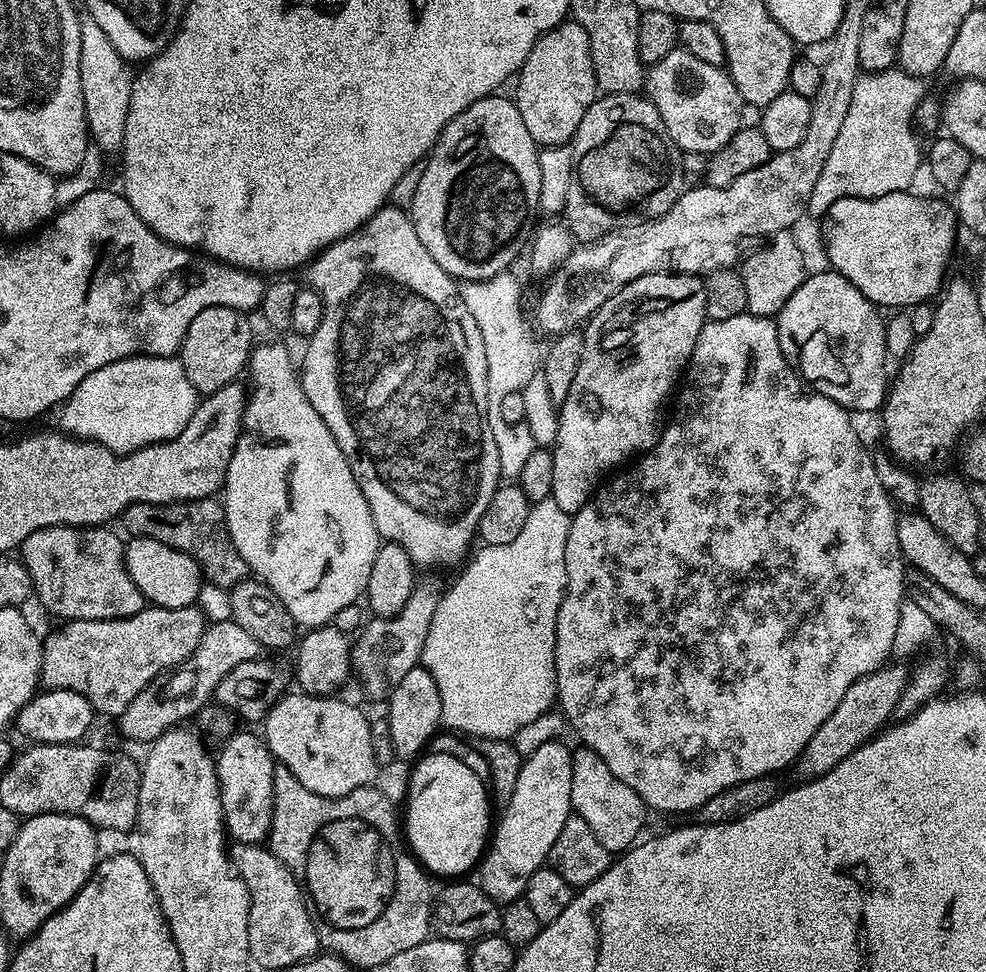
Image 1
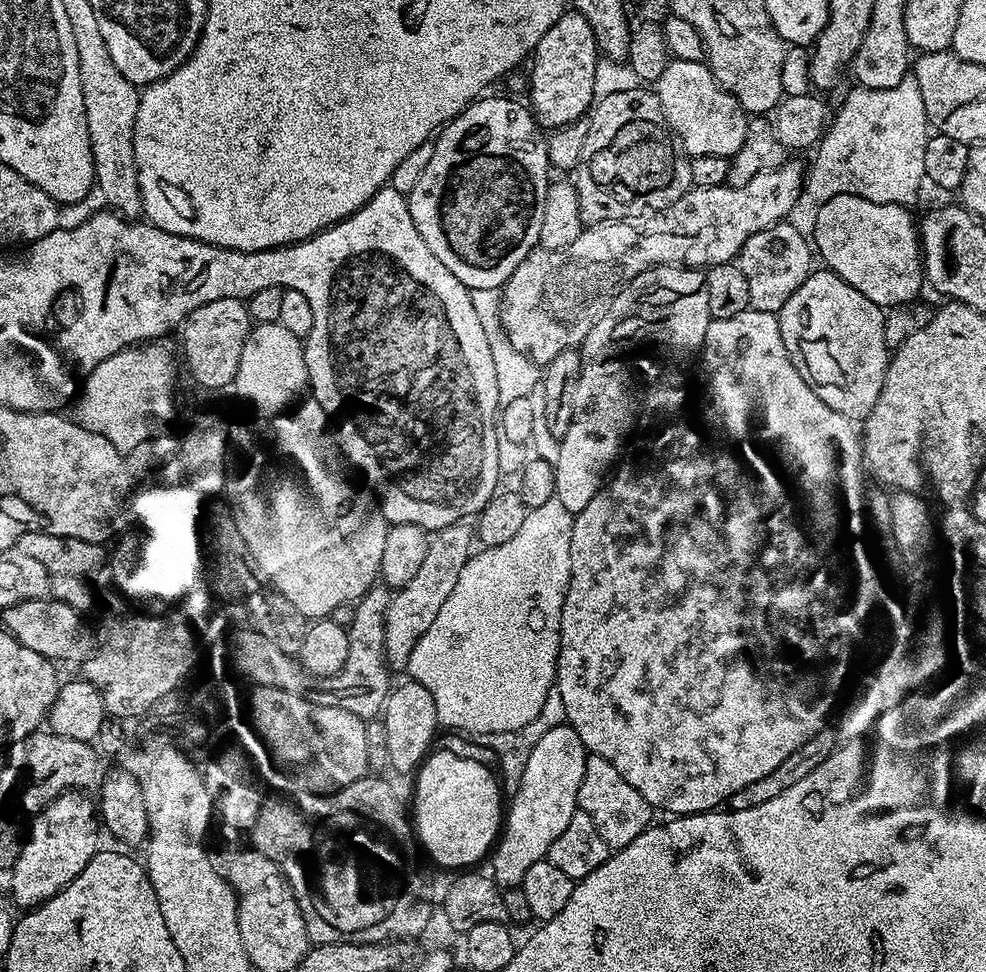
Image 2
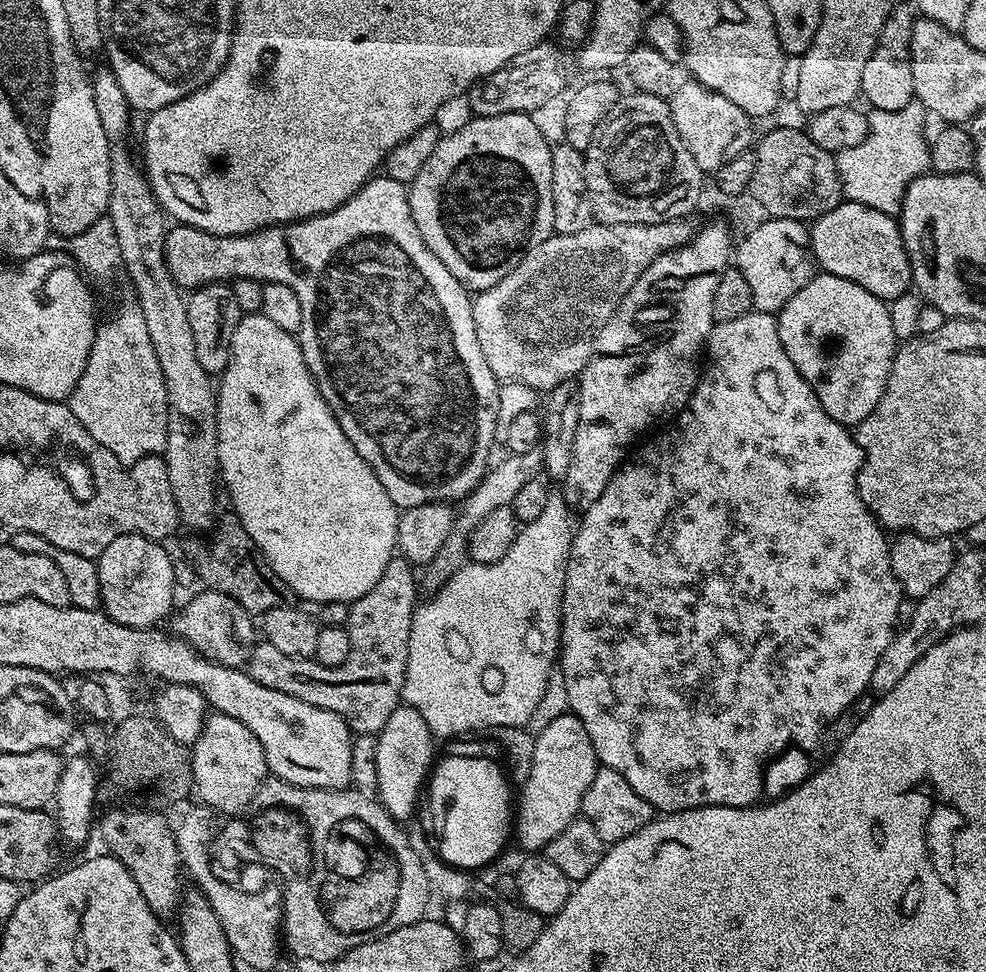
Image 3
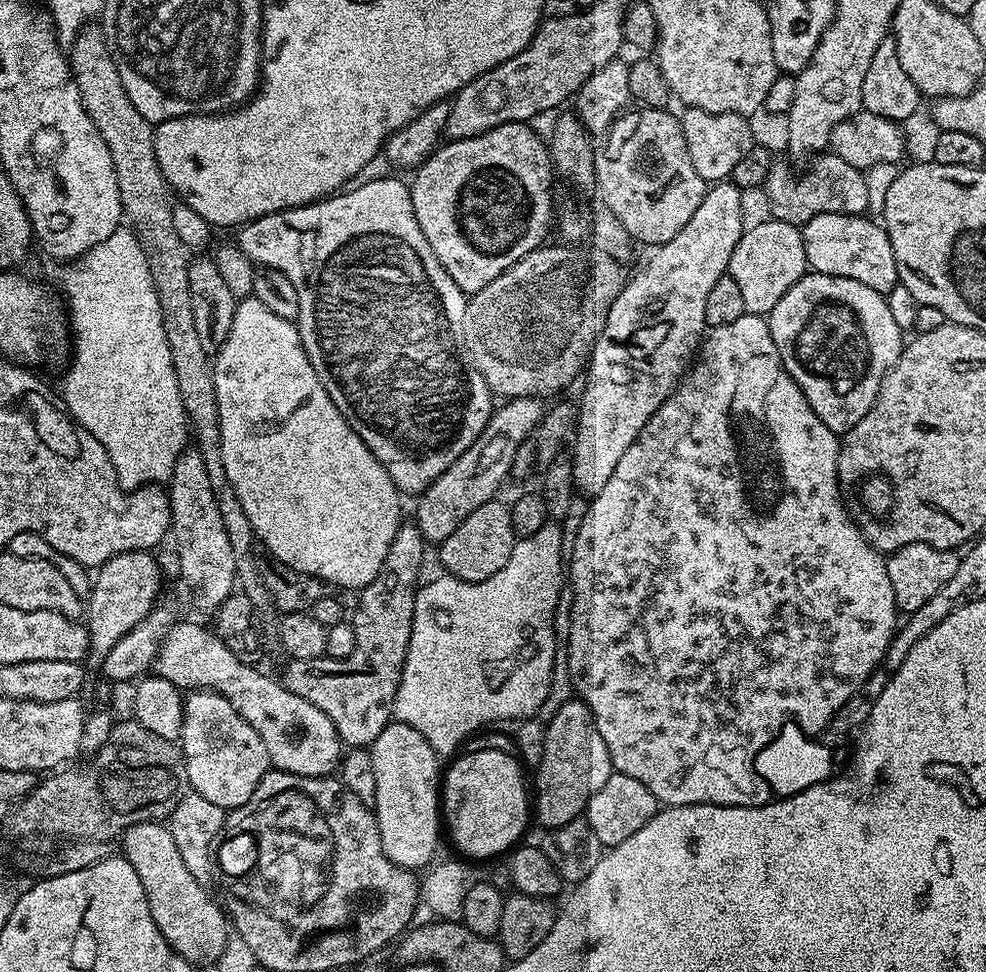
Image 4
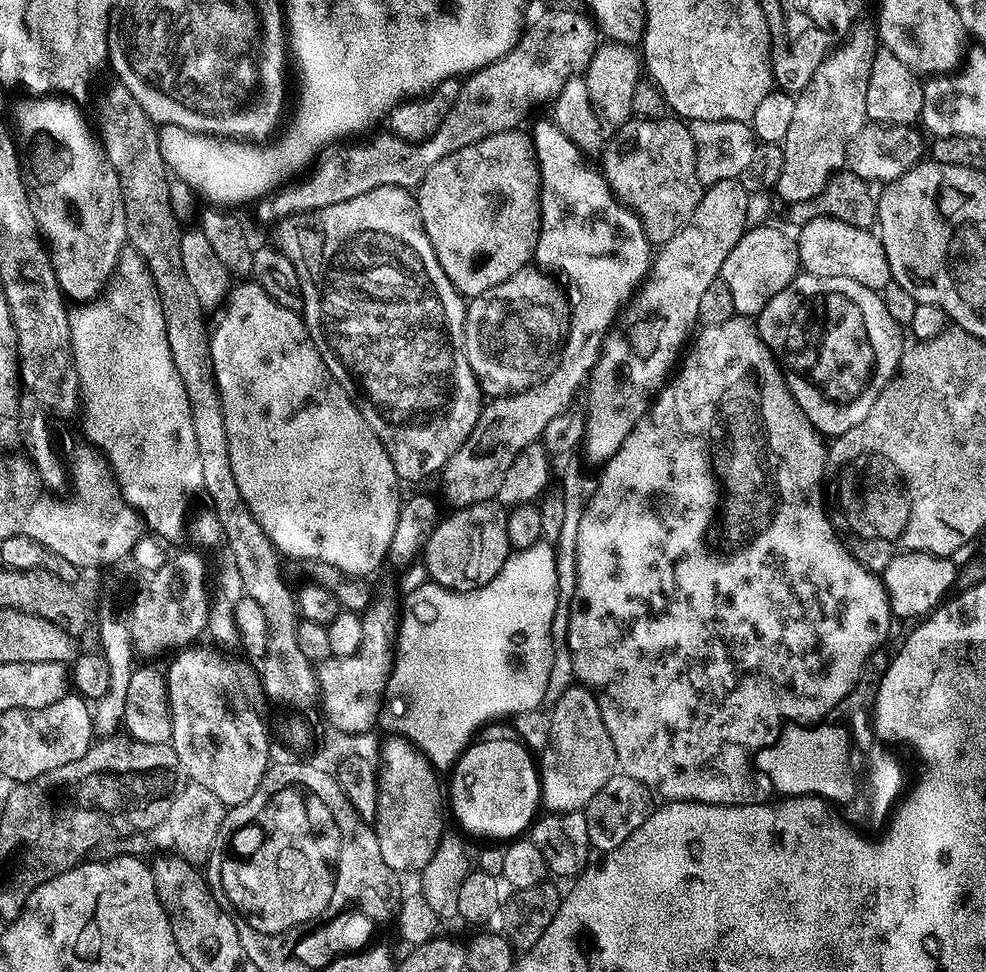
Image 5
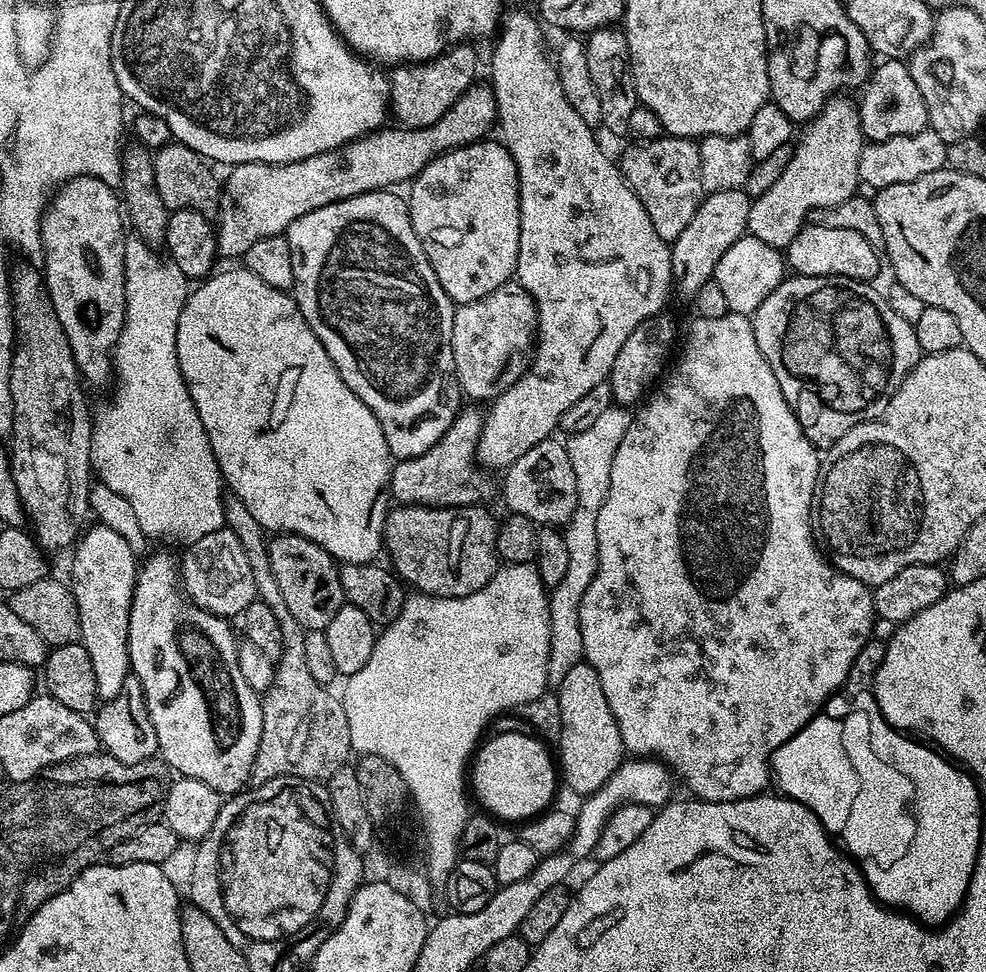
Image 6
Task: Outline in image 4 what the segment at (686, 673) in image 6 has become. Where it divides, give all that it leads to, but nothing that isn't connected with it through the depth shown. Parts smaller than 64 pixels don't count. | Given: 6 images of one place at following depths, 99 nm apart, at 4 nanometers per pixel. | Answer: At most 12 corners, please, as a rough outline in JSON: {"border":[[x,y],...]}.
{"border":[[767,319],[591,497],[568,679],[661,805],[769,803],[898,631]]}

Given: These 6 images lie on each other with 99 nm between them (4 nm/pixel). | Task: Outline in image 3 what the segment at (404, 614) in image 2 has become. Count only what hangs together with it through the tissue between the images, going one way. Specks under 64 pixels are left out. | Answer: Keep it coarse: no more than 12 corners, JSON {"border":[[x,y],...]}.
{"border":[[539,447],[504,454],[459,505],[452,532],[423,569],[435,594],[463,568],[470,533],[511,508],[544,466]]}

